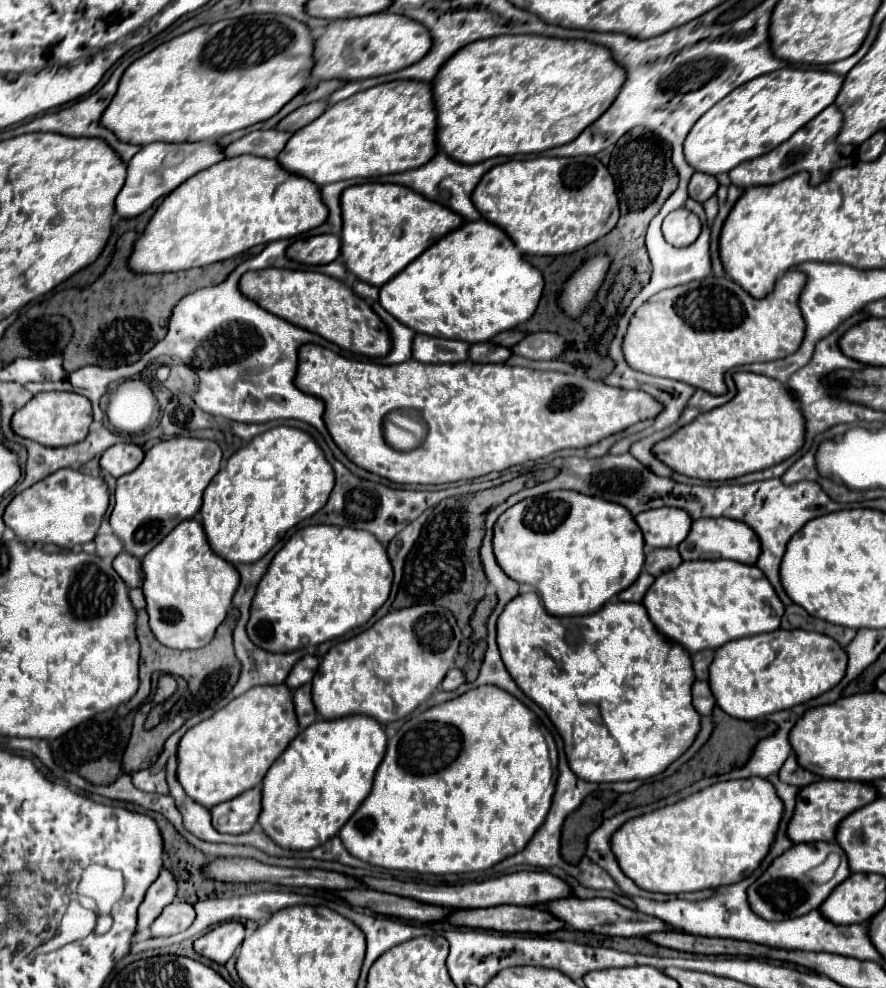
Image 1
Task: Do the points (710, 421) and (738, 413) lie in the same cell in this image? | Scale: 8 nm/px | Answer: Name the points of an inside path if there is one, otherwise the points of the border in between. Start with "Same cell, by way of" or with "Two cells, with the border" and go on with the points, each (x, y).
Same cell, by way of (724, 421)

